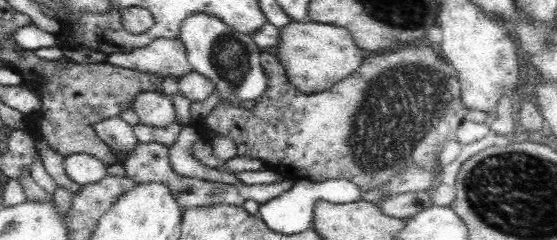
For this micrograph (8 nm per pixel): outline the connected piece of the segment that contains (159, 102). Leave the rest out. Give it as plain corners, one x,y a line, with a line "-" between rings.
146,90
136,95
133,109
138,115
139,122
150,126
166,126
176,117
172,96
161,90

